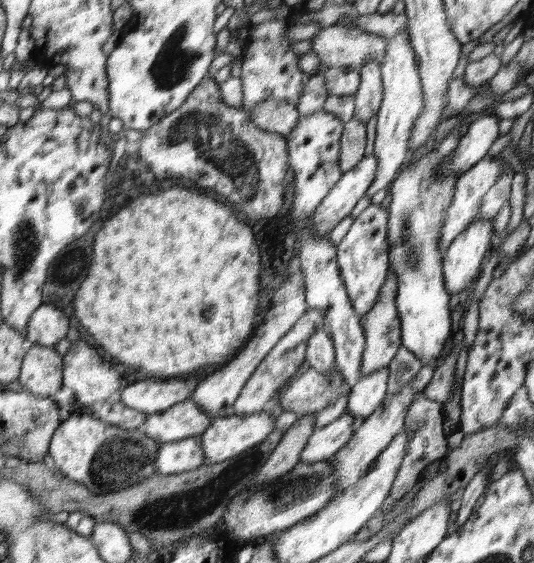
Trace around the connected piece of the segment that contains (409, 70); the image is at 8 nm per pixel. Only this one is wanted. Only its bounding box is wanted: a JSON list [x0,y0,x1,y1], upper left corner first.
[366,31,423,199]

